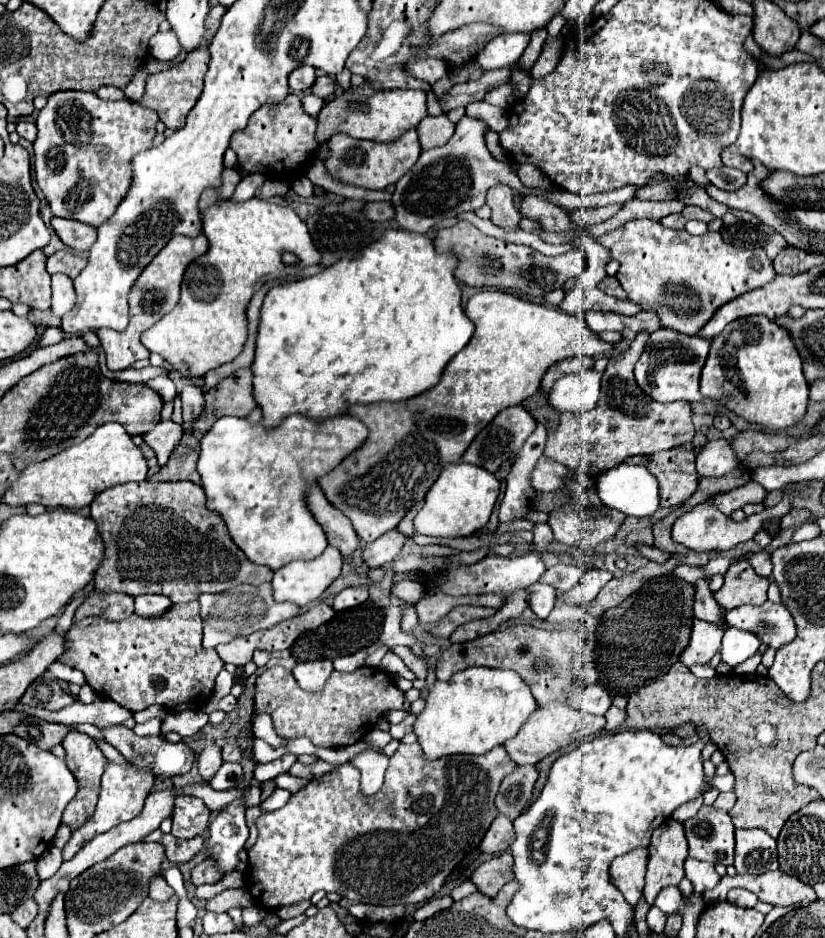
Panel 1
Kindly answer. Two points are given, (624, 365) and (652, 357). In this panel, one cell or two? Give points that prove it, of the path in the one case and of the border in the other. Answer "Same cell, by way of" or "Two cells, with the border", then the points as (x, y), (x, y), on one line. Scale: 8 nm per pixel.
Two cells, with the border (651, 334), (642, 356), (636, 363), (634, 375), (642, 391), (652, 399)

